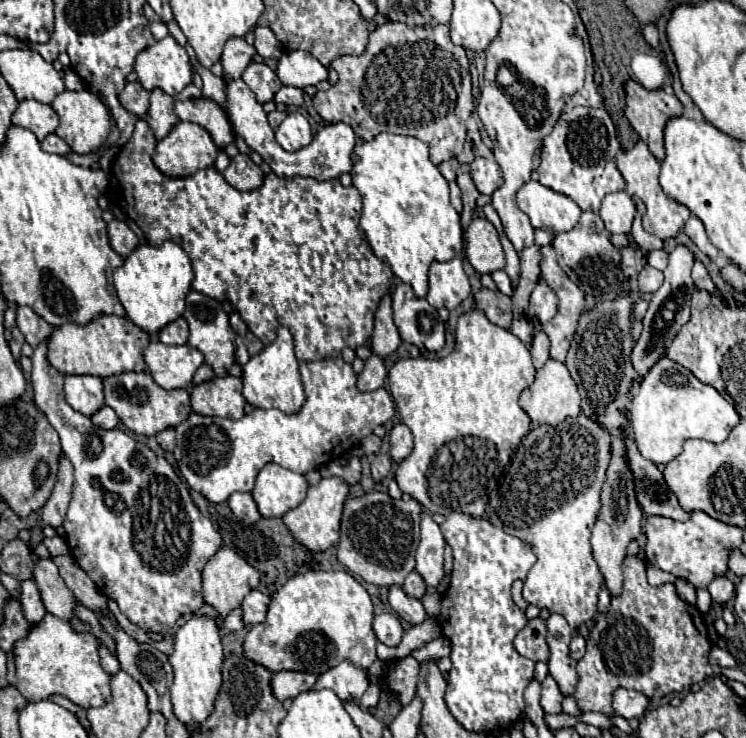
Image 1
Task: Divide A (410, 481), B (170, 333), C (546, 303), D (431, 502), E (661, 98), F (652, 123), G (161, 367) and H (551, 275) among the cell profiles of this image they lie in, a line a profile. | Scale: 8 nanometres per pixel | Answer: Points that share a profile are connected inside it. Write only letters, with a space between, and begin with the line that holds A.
A D
B
C
E F
G
H

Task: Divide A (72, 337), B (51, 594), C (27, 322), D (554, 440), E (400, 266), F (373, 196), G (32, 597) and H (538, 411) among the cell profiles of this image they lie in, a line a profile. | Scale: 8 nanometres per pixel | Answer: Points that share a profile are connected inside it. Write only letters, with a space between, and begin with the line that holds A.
A
B
C
D
E F
G
H

